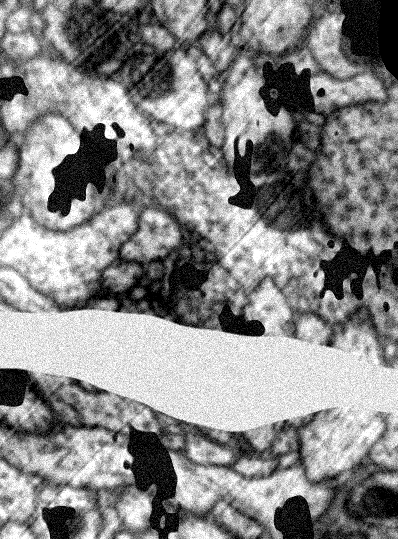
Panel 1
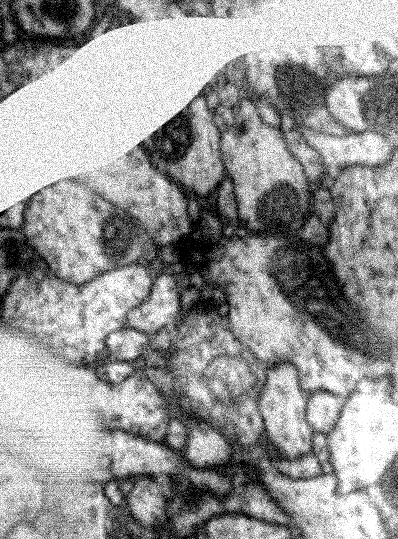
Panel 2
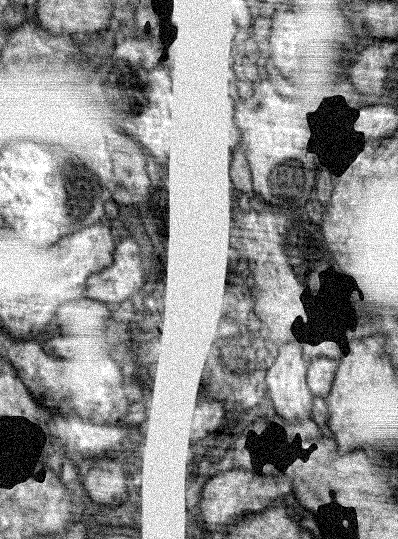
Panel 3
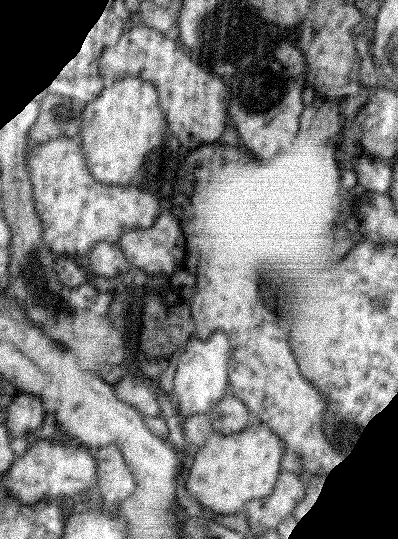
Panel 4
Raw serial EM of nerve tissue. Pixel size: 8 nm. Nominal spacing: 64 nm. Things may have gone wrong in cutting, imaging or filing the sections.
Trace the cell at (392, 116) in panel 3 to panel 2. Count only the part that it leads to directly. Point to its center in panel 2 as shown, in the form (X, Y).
(368, 149)

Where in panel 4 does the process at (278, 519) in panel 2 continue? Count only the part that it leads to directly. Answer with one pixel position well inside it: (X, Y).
(115, 482)

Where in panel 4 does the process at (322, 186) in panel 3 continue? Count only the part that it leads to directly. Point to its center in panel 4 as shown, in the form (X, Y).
(342, 244)

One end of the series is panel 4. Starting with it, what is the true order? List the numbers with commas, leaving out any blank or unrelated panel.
4, 1, 2, 3

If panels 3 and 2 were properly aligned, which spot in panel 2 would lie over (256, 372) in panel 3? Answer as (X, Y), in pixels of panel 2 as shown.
(245, 402)

